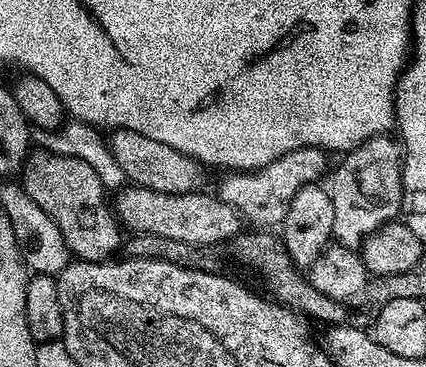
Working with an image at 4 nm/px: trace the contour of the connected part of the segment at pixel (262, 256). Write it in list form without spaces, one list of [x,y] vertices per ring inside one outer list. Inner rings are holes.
[[[243,232],[233,239],[232,247],[238,253],[238,258],[246,266],[251,266],[254,270],[259,270],[266,277],[266,286],[271,290],[277,301],[284,306],[289,306],[301,312],[307,319],[316,318],[325,324],[346,324],[351,321],[350,306],[345,302],[334,302],[324,292],[316,292],[316,288],[310,282],[309,277],[299,267],[294,265],[294,261],[287,256],[286,247],[282,245],[277,237],[274,238],[270,232],[254,232],[249,234]]]

